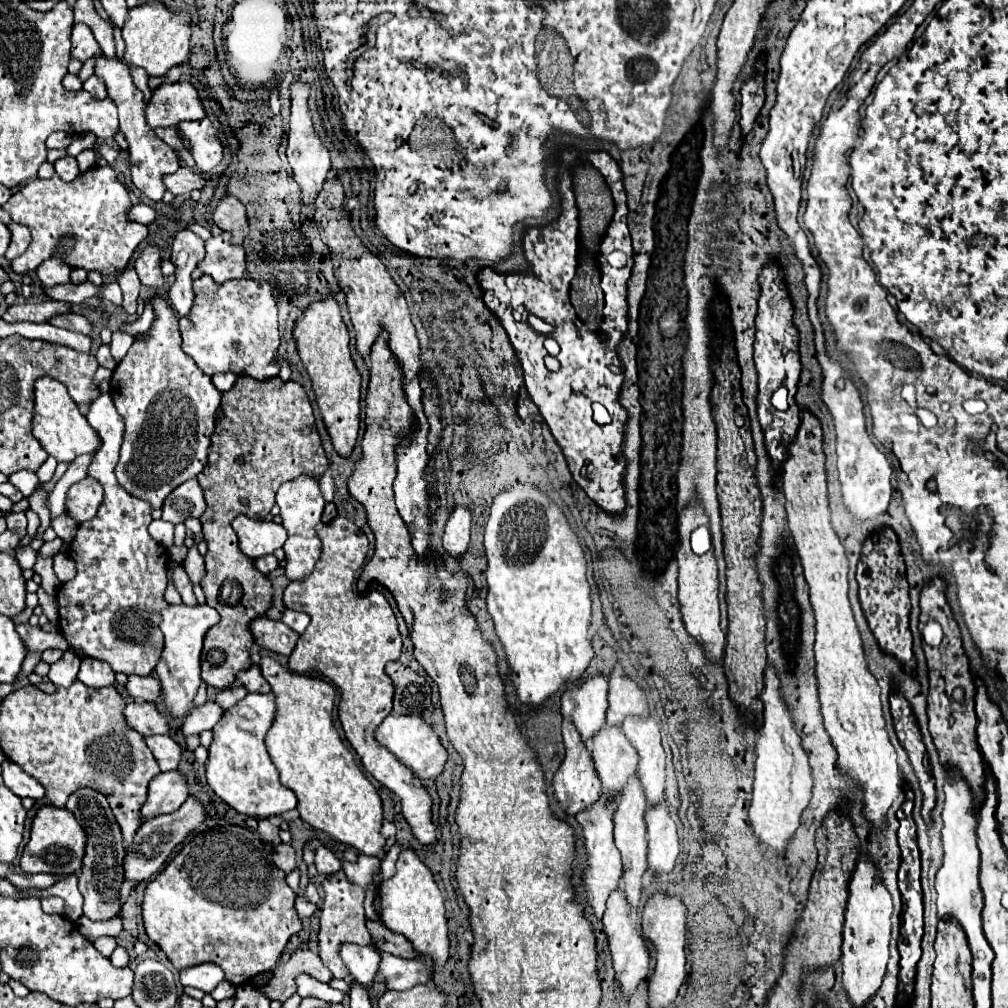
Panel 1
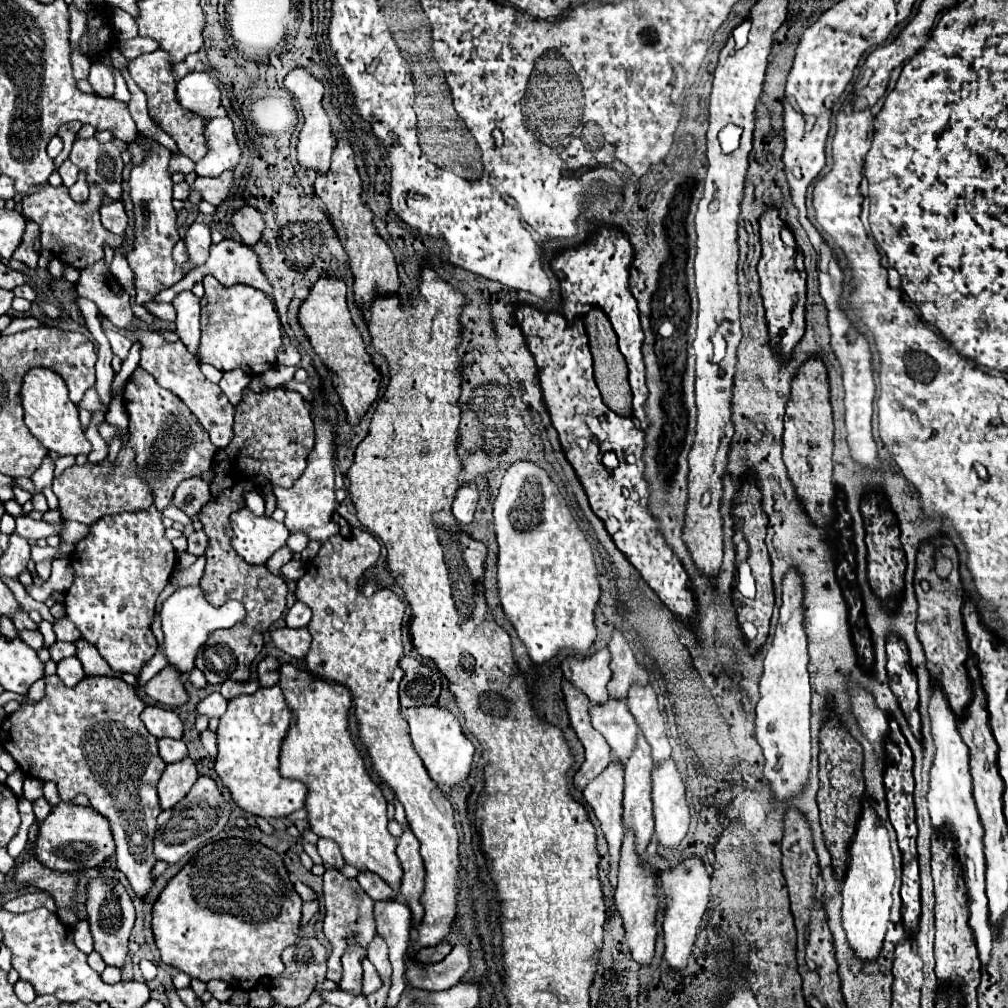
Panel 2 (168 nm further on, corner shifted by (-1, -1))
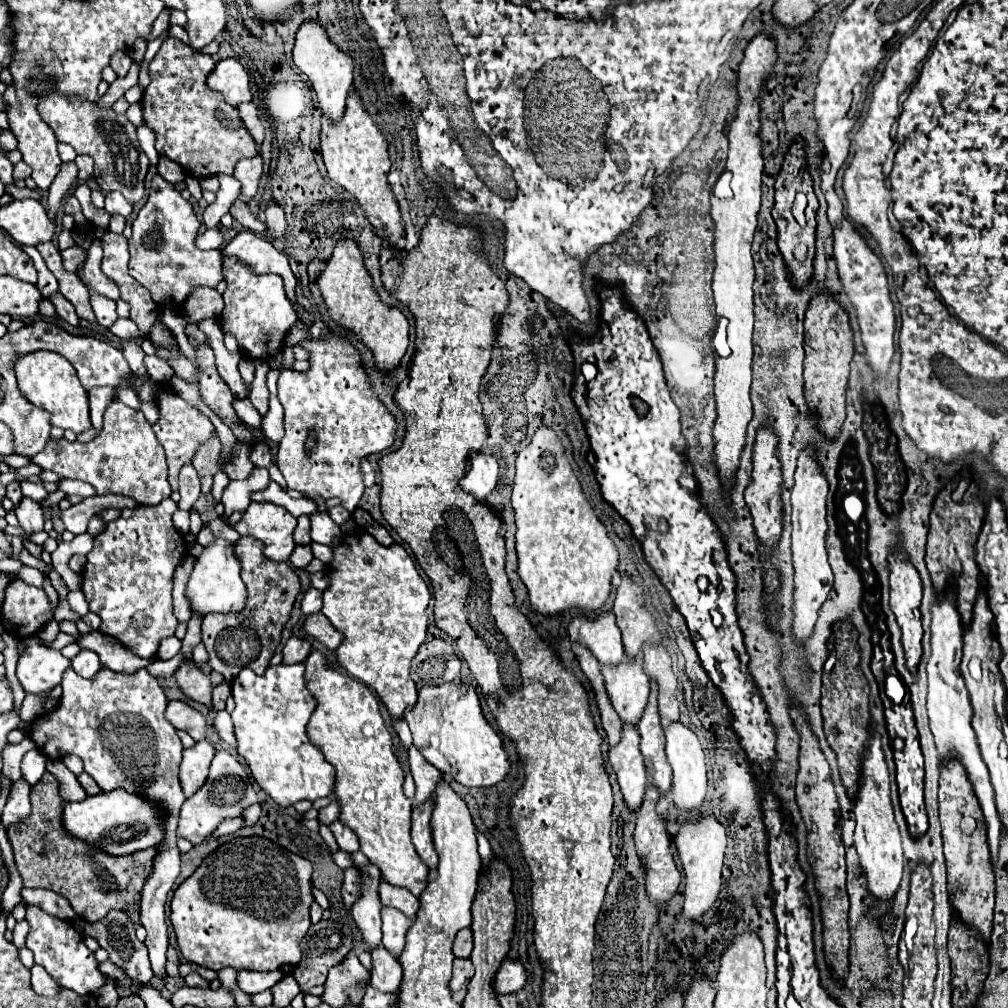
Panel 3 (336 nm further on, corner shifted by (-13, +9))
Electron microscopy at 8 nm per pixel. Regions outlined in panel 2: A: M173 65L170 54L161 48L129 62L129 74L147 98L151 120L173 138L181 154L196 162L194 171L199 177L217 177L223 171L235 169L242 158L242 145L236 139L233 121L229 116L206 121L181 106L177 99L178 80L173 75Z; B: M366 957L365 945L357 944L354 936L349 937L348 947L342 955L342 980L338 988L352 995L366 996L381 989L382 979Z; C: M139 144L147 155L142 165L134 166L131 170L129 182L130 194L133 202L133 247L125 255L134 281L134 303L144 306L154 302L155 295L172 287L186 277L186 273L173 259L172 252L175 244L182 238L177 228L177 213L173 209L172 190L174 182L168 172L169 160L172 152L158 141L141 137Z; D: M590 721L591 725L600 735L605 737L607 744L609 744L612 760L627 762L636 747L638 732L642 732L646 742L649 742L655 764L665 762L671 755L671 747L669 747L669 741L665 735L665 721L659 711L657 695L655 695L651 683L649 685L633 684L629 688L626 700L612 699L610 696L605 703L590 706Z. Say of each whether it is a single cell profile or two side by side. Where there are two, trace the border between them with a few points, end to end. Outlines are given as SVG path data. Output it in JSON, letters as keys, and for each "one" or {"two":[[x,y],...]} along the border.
{"A":{"two":[[207,121],[204,134],[208,151],[206,155],[196,162]]},"B":{"two":[[366,958],[361,962],[362,993]]},"C":"one","D":{"two":[[626,700],[628,709],[640,731]]}}

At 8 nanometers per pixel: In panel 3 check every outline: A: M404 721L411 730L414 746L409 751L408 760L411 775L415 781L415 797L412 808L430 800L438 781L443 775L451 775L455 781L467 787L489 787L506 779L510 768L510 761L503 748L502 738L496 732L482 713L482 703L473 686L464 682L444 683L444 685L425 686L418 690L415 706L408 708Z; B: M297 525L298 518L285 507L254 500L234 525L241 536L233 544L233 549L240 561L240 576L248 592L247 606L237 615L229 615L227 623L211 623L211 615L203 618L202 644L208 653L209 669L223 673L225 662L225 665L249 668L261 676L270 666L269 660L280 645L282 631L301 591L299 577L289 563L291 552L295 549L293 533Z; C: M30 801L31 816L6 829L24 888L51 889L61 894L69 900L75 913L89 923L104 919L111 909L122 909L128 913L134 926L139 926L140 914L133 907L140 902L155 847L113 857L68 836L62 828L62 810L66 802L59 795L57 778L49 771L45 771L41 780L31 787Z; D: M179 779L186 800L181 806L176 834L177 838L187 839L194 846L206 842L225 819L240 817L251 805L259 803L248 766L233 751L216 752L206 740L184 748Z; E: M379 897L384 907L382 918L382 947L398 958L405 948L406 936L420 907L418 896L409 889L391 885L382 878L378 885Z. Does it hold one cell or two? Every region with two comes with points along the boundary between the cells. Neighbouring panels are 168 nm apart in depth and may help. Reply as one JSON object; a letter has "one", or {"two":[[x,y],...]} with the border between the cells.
{"A":{"two":[[414,745],[418,752],[442,776]]},"B":{"two":[[241,536],[247,534],[258,539],[263,545],[262,552],[268,558],[288,563]]},"C":"one","D":{"two":[[216,752],[211,759],[206,779],[201,786],[186,798]]},"E":{"two":[[384,906],[394,906],[412,919]]}}

